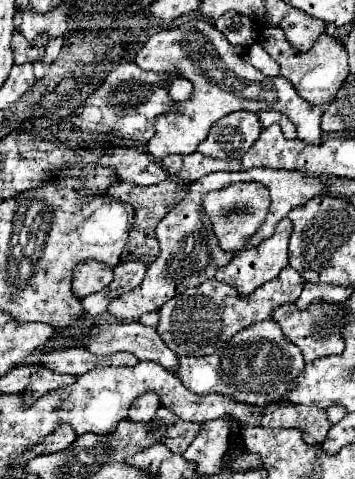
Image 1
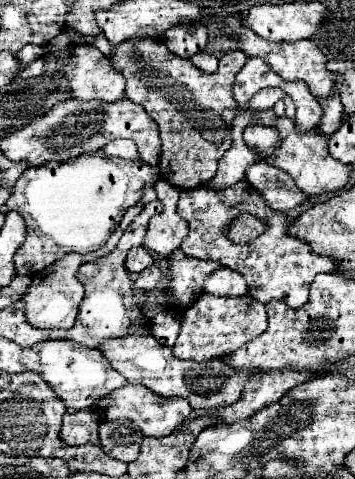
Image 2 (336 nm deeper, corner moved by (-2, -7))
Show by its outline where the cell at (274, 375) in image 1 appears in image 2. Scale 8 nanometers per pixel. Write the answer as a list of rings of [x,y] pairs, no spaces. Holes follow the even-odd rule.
[[[142,314],[134,326],[128,330],[128,336],[120,340],[106,340],[98,348],[104,358],[110,362],[110,366],[116,372],[122,372],[122,376],[130,384],[142,384],[148,390],[152,390],[158,396],[164,398],[186,398],[192,408],[212,410],[218,406],[230,406],[240,398],[240,390],[252,374],[236,372],[230,366],[226,366],[220,358],[208,360],[208,362],[192,362],[192,360],[178,360],[168,346],[162,346],[154,340],[154,336],[148,330],[148,318]]]

